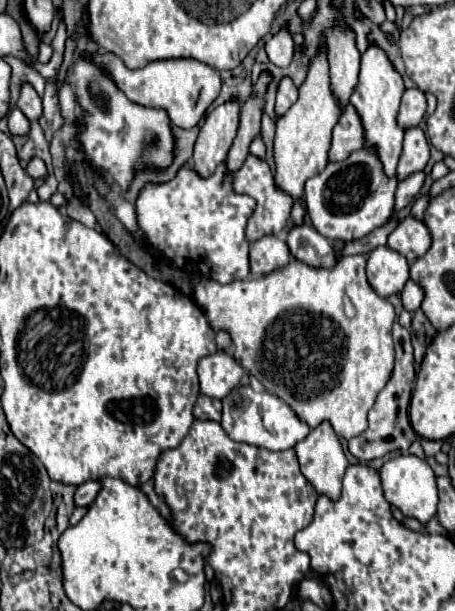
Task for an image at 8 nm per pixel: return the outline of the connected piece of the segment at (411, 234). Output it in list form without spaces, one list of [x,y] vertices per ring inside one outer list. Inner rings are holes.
[[[408,215],[390,233],[388,247],[404,255],[406,261],[412,265],[418,257],[422,257],[430,249],[430,233],[422,221],[416,221],[414,217]]]

